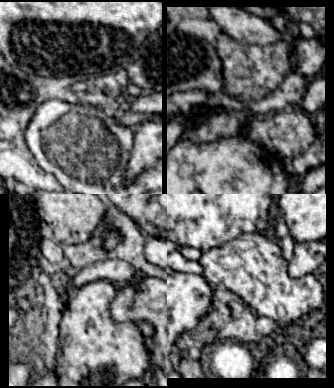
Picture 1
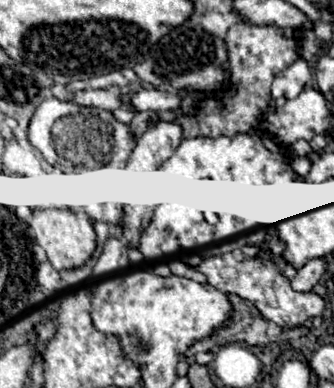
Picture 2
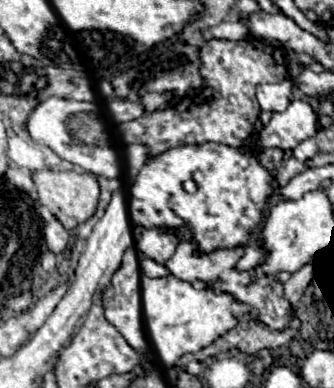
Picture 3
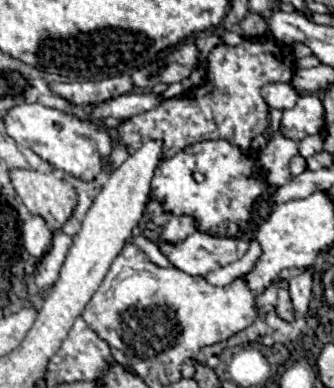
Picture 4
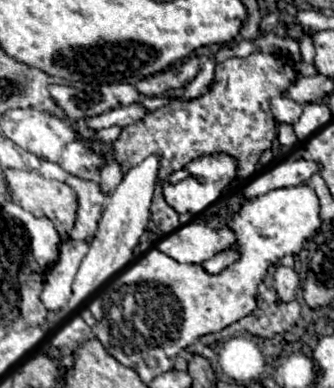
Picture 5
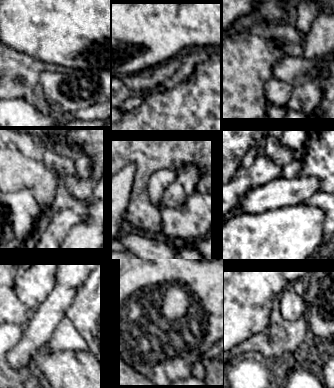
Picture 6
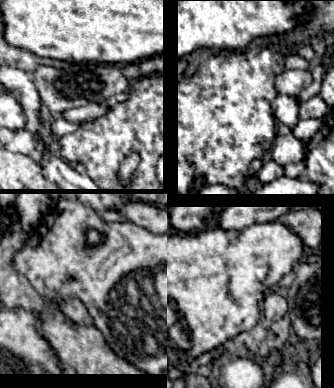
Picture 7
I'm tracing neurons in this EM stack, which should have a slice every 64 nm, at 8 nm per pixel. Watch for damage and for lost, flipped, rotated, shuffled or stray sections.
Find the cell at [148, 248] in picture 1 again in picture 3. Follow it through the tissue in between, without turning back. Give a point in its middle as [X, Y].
[160, 246]

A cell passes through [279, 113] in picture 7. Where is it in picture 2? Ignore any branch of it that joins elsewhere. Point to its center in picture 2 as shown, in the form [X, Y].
[290, 84]

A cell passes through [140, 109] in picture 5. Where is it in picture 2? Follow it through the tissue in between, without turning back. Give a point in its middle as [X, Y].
[148, 99]

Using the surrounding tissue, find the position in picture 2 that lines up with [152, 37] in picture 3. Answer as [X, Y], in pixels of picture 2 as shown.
[168, 30]

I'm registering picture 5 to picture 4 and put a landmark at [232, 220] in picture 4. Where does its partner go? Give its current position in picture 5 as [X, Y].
[224, 211]

